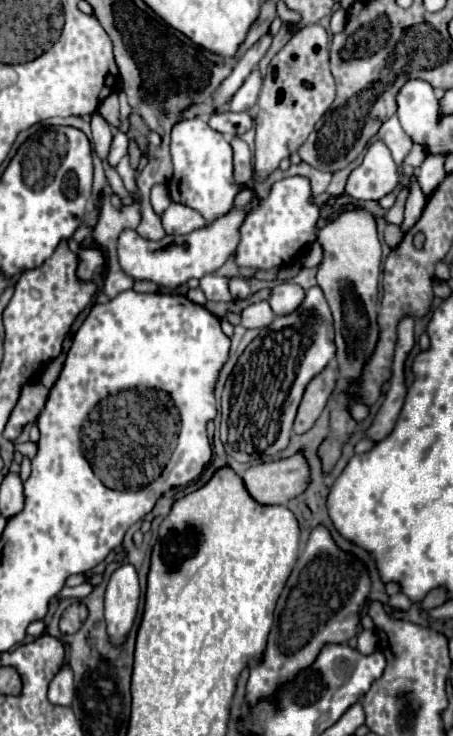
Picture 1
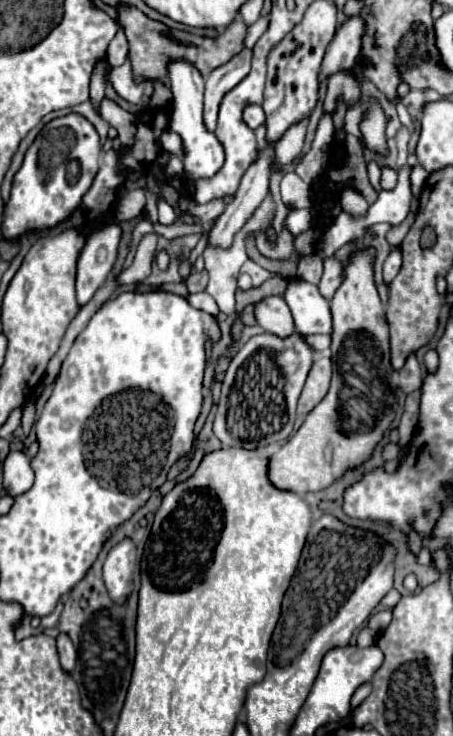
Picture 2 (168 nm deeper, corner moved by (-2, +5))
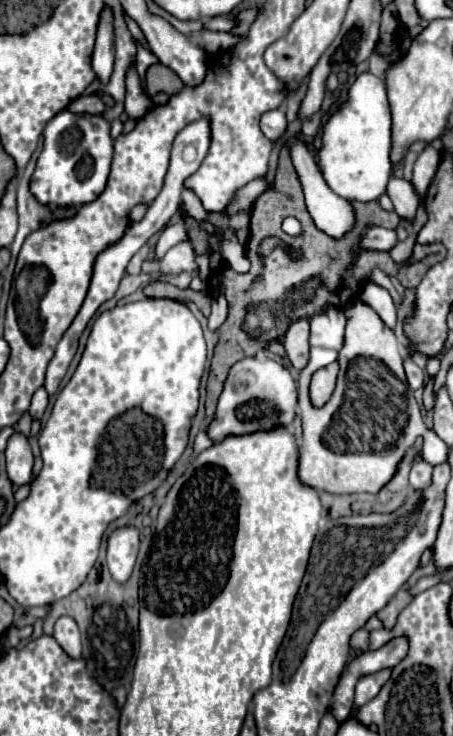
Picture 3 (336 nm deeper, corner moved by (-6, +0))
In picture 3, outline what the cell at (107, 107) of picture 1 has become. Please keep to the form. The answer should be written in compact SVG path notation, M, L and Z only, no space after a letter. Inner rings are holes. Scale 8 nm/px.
M81 96L77 98L75 102L69 104L69 110L71 112L77 112L77 114L93 114L93 116L99 116L105 112L105 104L99 96Z

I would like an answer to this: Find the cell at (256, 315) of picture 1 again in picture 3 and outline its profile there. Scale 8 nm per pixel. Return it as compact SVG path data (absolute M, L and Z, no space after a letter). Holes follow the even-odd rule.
M299 318L297 322L293 322L285 332L285 338L283 338L285 354L295 370L301 370L307 364L307 354L309 354L307 338L309 338L309 324L305 318Z

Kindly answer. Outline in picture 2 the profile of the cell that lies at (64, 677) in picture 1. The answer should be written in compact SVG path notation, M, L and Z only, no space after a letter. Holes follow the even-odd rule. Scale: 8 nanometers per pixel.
M59 635L57 637L57 649L59 649L59 659L65 671L73 671L77 663L77 648L73 647L69 635Z

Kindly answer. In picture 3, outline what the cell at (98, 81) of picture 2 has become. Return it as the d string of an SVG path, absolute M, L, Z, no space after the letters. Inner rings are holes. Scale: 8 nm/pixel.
M105 8L99 30L97 30L97 42L93 50L93 72L97 74L97 80L101 84L107 84L113 74L113 26L111 26L111 10Z

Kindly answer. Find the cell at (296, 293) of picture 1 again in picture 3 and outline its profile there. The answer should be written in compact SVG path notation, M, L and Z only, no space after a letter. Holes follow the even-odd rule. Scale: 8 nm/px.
M331 304L323 306L321 312L309 316L309 344L339 350L343 346L343 330L345 330L345 316L341 308Z

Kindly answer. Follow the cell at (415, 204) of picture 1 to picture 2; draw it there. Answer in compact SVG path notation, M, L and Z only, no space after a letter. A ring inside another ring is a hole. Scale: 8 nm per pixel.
M393 247L385 261L385 267L383 267L383 283L389 285L395 279L395 275L399 273L399 269L401 269L401 249Z

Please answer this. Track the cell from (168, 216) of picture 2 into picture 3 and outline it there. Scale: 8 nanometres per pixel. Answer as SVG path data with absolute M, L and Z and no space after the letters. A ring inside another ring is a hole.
M167 224L163 230L161 230L161 236L159 236L159 242L157 242L157 248L155 248L155 258L163 258L163 254L177 242L183 242L187 240L187 234L185 234L185 226L173 226L173 224Z

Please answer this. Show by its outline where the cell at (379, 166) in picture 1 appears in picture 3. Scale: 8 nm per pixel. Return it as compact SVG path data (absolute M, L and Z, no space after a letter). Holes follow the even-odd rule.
M391 176L389 184L387 184L387 194L395 206L395 212L405 218L405 228L411 226L411 220L415 216L417 204L419 204L419 196L415 196L411 182L403 180L403 178L395 178Z

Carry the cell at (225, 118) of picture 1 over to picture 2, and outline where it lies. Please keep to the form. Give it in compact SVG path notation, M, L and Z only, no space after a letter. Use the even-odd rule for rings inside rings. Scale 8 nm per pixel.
M249 105L245 111L243 111L243 119L245 123L251 127L251 129L257 129L259 125L265 123L265 111L261 105Z

